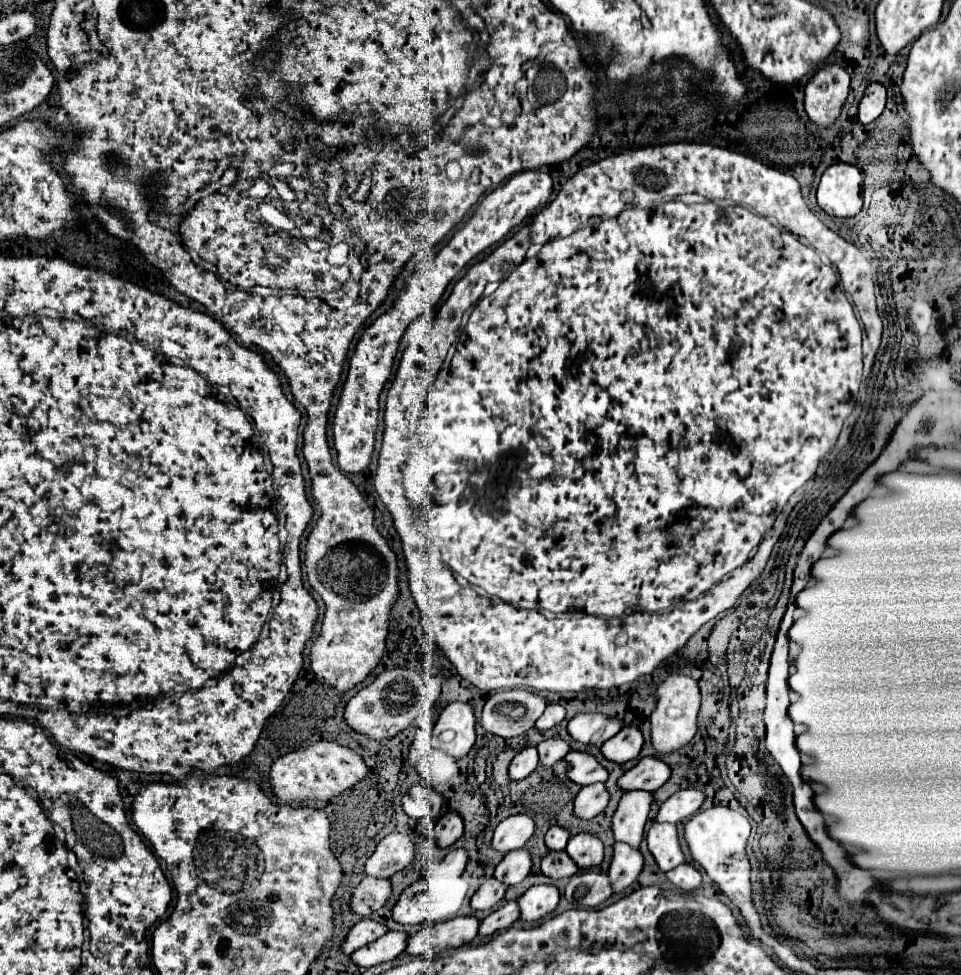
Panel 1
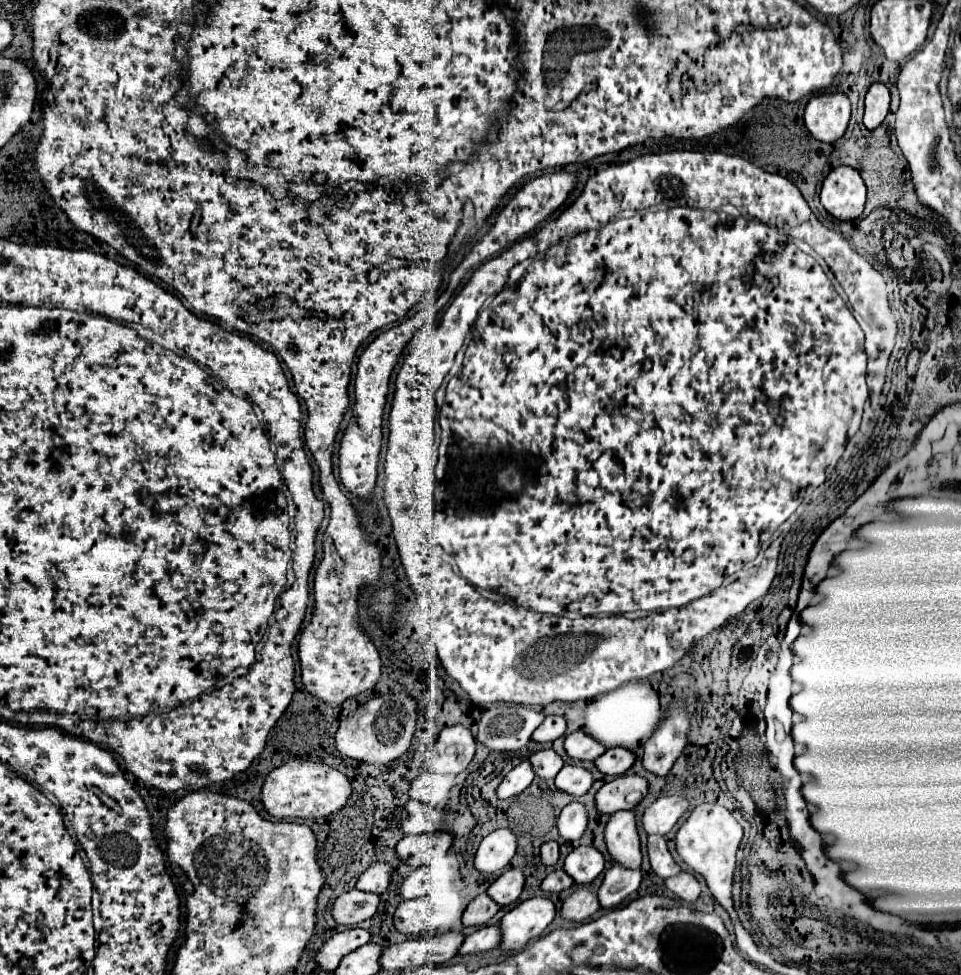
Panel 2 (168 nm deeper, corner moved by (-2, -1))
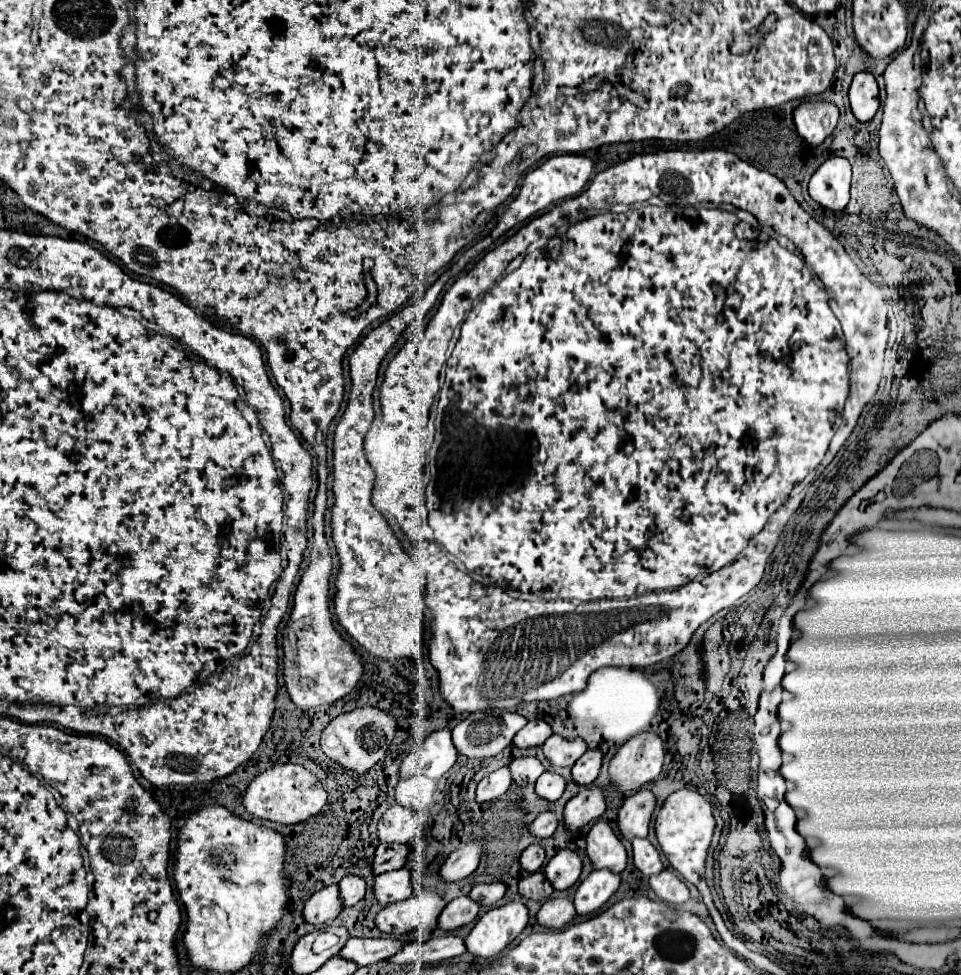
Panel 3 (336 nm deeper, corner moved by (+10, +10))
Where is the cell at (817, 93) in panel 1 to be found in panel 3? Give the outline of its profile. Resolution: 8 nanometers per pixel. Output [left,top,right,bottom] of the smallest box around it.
[793,101,839,145]

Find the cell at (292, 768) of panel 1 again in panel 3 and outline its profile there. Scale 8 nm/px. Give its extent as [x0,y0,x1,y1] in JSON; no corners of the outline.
[243,763,327,825]

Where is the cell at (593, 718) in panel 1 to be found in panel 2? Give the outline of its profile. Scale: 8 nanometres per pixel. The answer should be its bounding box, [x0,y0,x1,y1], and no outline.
[565,732,605,762]

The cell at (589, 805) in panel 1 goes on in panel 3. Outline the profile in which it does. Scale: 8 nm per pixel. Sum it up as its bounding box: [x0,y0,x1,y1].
[529,811,559,837]

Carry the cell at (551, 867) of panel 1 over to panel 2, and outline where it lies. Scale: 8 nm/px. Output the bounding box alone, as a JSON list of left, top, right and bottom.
[541,868,573,894]

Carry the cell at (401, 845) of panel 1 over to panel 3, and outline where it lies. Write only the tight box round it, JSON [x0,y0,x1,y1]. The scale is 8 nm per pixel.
[339,875,367,907]

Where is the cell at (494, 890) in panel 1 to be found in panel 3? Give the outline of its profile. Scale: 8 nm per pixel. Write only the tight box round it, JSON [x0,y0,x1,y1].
[439,897,481,931]

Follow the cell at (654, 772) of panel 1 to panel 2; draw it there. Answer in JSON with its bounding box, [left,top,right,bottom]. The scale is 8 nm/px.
[595,772,647,814]

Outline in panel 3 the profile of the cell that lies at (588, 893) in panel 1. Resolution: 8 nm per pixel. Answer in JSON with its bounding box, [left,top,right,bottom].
[537,897,575,929]

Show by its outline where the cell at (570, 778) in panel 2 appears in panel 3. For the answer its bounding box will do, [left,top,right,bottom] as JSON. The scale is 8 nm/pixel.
[535,771,567,801]

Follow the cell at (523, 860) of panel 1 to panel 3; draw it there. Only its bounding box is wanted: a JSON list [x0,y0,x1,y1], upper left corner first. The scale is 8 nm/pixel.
[469,881,505,907]

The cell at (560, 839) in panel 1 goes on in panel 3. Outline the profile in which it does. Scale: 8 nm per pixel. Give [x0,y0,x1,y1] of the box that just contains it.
[521,843,545,873]

